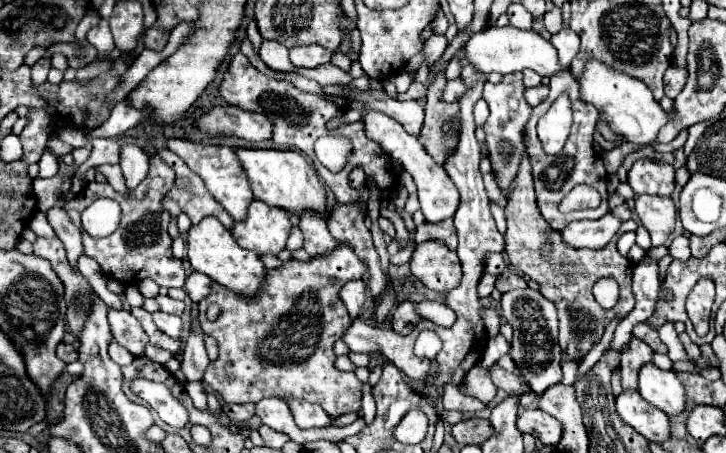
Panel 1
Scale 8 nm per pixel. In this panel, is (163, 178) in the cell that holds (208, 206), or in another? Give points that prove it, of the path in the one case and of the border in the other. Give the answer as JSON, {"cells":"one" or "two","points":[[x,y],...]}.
{"cells":"two","points":[[154,153],[168,167],[171,167],[175,173],[174,186],[162,199],[163,208],[172,217]]}

